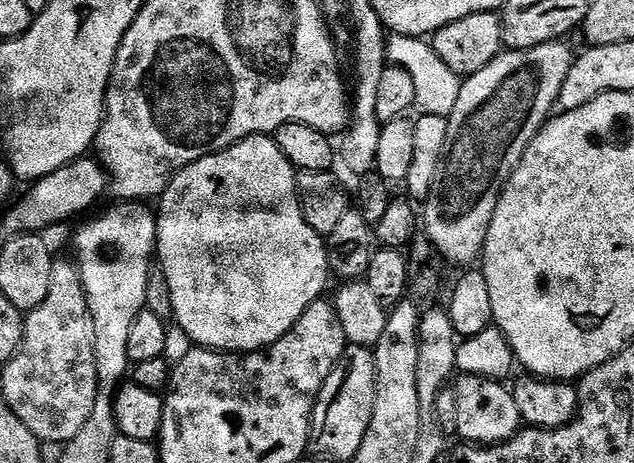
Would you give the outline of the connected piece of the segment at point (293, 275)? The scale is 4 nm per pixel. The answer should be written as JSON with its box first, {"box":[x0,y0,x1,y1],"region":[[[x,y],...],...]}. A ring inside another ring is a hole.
{"box":[155,135,329,353],"region":[[[256,135],[254,137],[246,137],[244,141],[239,141],[235,145],[231,145],[228,149],[222,149],[220,153],[210,153],[208,157],[203,157],[199,161],[186,165],[184,169],[180,169],[174,174],[171,182],[168,183],[167,189],[163,192],[163,196],[158,198],[157,220],[155,222],[155,244],[157,246],[157,265],[164,275],[164,279],[169,285],[169,295],[172,299],[173,321],[176,326],[184,329],[185,334],[196,346],[205,349],[218,349],[220,353],[255,353],[259,349],[267,349],[273,343],[277,343],[277,339],[281,339],[281,335],[285,335],[297,323],[297,319],[301,319],[301,315],[305,315],[305,311],[313,302],[320,300],[324,296],[323,288],[327,285],[327,277],[329,278],[329,270],[327,268],[327,246],[324,238],[317,231],[313,231],[313,227],[309,227],[309,223],[305,219],[303,212],[299,210],[299,190],[297,188],[297,171],[289,163],[289,159],[285,159],[285,155],[281,155],[281,151],[277,147],[274,136]]]}

